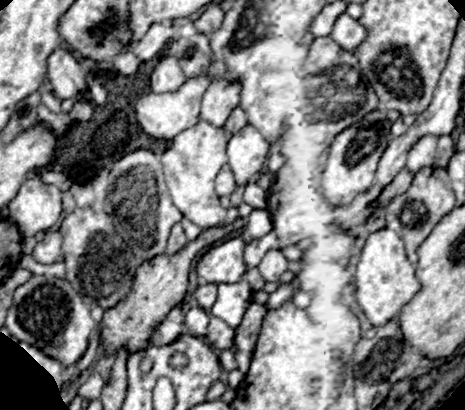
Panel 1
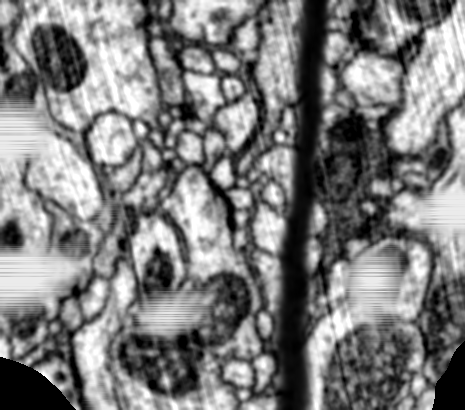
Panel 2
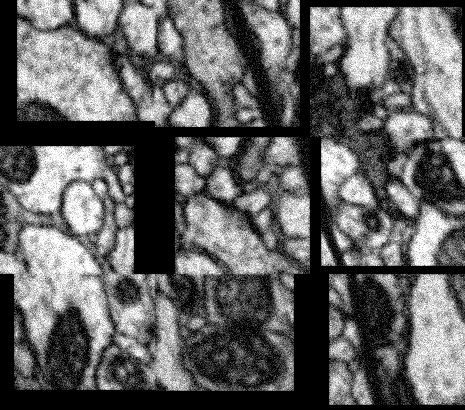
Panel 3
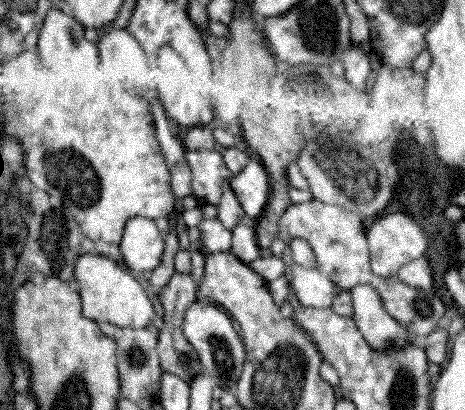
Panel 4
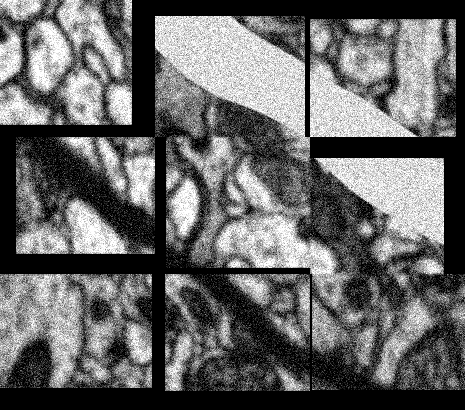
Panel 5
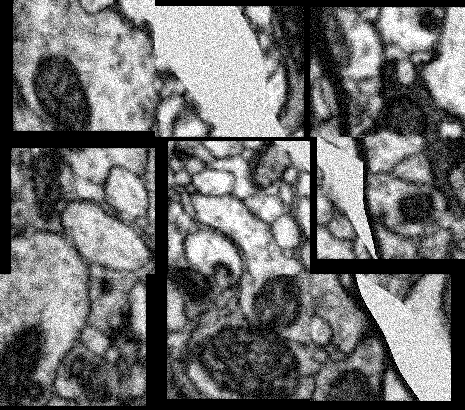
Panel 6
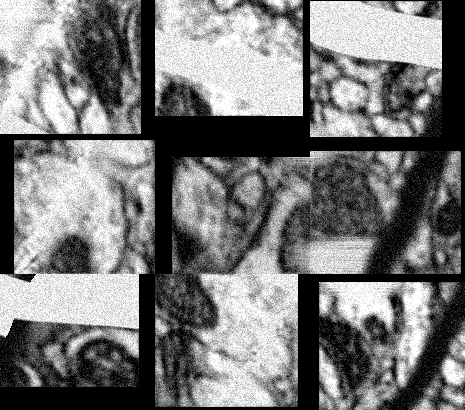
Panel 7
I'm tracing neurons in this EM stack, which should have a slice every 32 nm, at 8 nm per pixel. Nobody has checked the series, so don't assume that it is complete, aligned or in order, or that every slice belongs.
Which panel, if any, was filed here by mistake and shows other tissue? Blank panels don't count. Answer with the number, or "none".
none

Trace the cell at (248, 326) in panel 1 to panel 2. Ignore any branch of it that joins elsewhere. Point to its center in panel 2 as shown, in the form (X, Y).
(167, 64)

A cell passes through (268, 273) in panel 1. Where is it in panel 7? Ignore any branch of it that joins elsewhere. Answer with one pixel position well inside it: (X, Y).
(348, 95)

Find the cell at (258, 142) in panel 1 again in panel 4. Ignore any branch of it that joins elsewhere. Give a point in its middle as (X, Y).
(313, 290)

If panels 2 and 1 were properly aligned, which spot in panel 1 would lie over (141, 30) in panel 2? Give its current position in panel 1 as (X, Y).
(245, 381)

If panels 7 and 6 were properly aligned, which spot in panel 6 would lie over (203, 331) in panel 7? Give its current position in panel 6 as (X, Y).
(74, 153)

